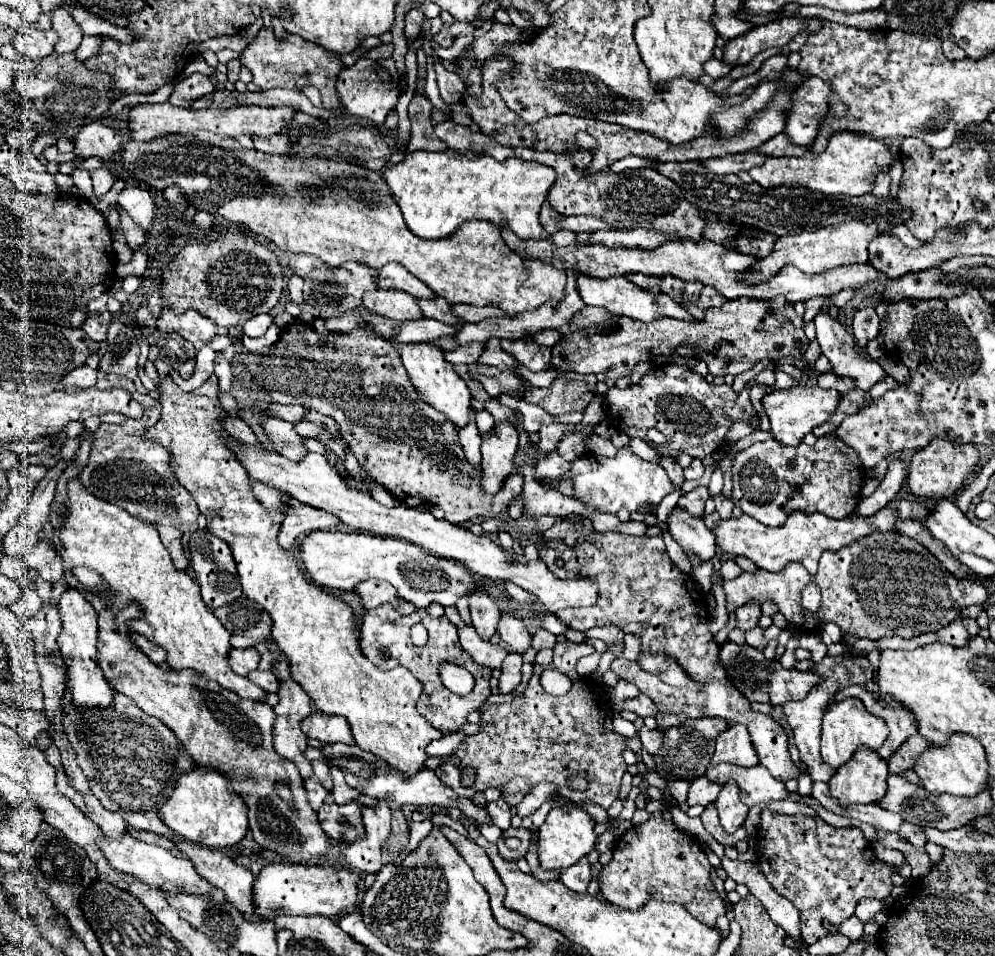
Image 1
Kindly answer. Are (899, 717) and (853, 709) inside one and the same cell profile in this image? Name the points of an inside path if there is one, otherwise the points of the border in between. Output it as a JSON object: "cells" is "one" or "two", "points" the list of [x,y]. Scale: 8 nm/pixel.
{"cells":"two","points":[[832,701],[838,702],[847,698],[858,698],[865,704],[871,714],[885,722],[889,729],[889,735],[881,748],[876,751]]}

